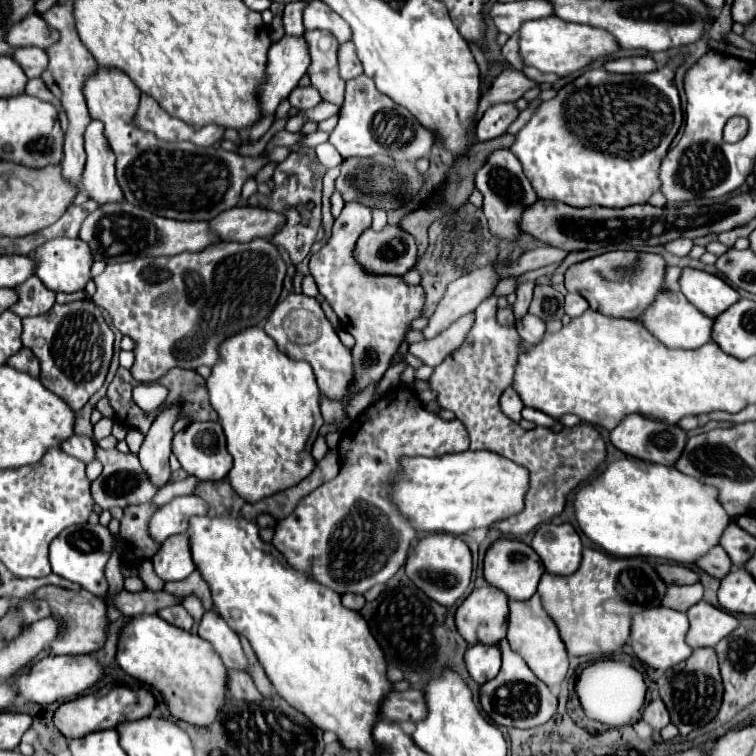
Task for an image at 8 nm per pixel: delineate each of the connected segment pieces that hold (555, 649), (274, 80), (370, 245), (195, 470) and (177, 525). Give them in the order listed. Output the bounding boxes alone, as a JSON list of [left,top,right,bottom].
[[508,594,568,688],[256,36,310,118],[354,224,416,276],[172,422,232,480],[148,496,206,544]]

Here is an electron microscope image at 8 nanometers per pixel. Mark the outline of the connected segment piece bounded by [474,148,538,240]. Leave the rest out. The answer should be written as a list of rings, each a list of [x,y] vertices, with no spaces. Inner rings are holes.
[[[508,148],[494,150],[486,158],[484,166],[476,172],[474,184],[484,196],[484,216],[488,218],[492,234],[506,238],[506,240],[516,240],[520,234],[520,228],[518,228],[520,212],[524,208],[528,208],[528,204],[534,204],[534,200],[538,200],[534,188],[530,186],[528,178],[524,176],[520,160]]]

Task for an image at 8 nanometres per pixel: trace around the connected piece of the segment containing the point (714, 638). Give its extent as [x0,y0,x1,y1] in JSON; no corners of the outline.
[688,600,738,648]

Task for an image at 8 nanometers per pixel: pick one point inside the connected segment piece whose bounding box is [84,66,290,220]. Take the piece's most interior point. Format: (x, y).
(178, 180)

